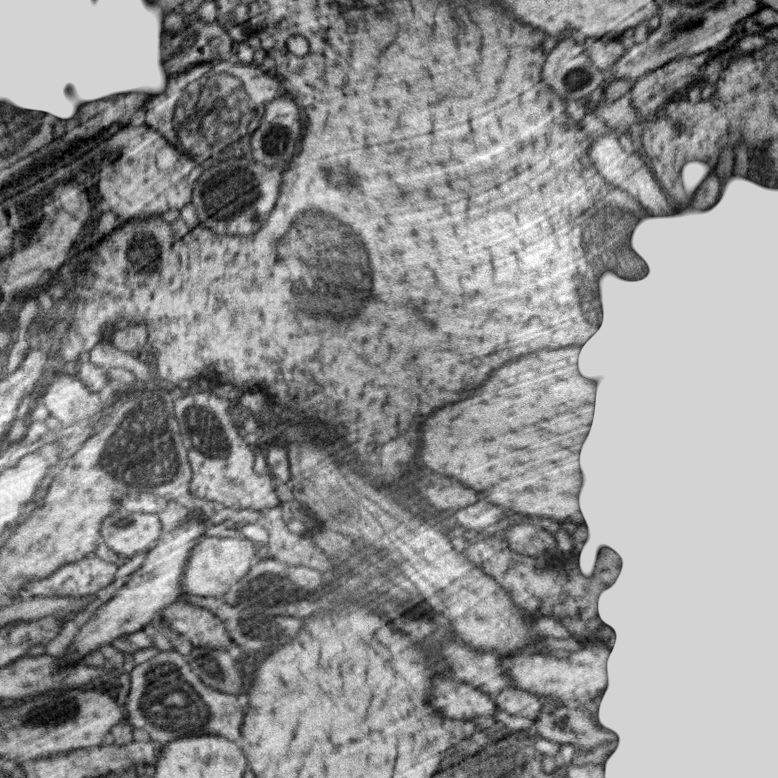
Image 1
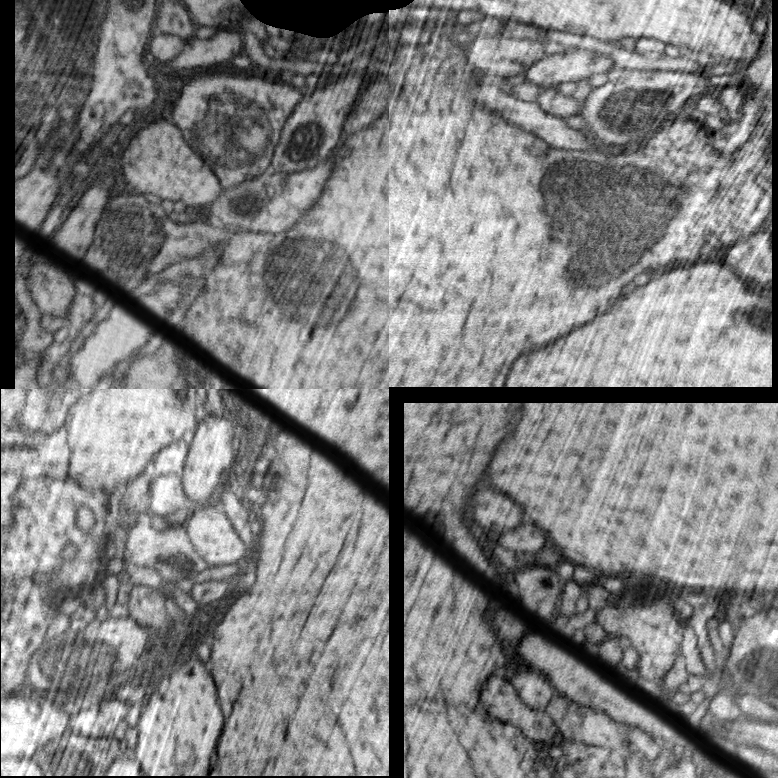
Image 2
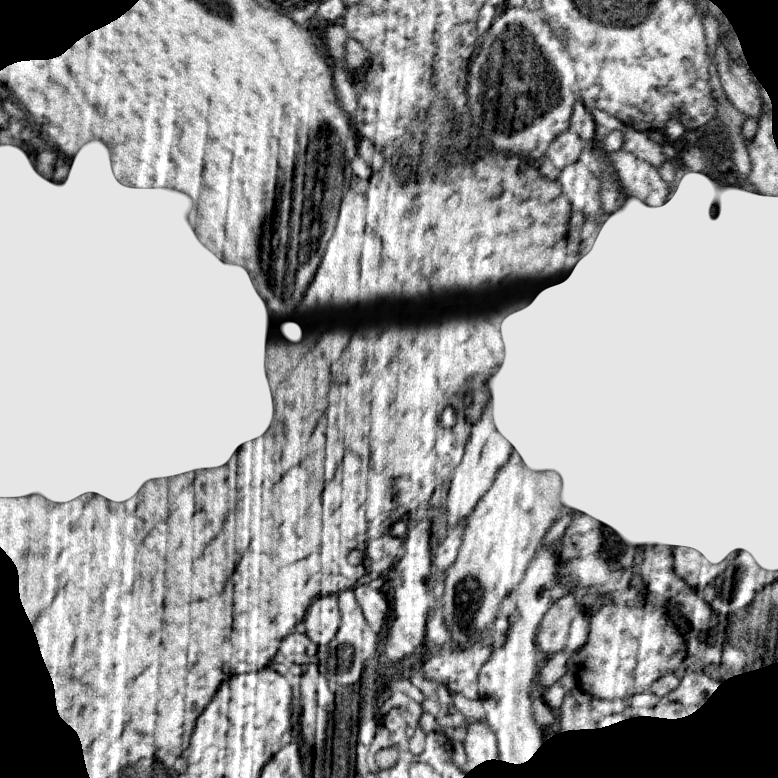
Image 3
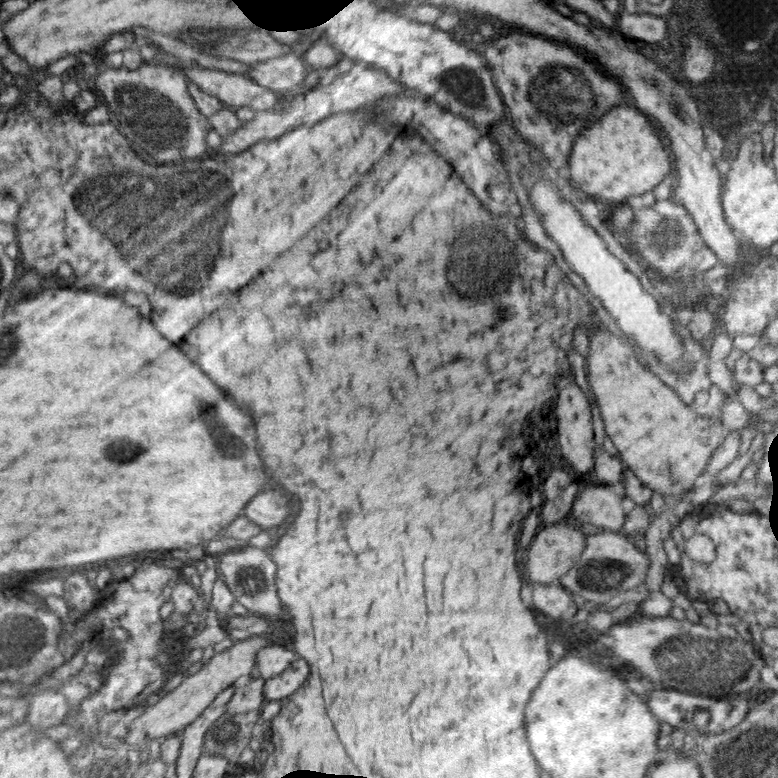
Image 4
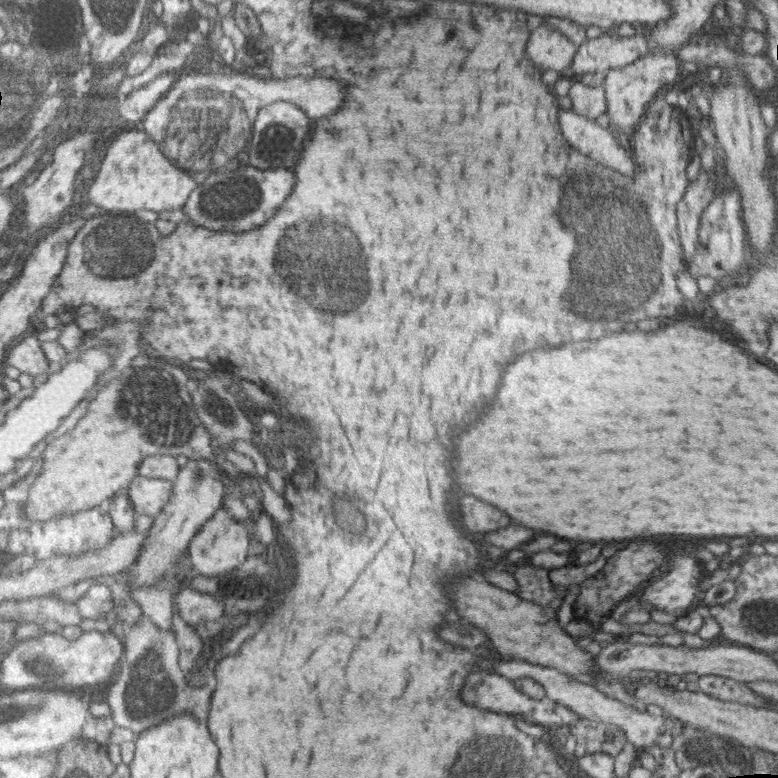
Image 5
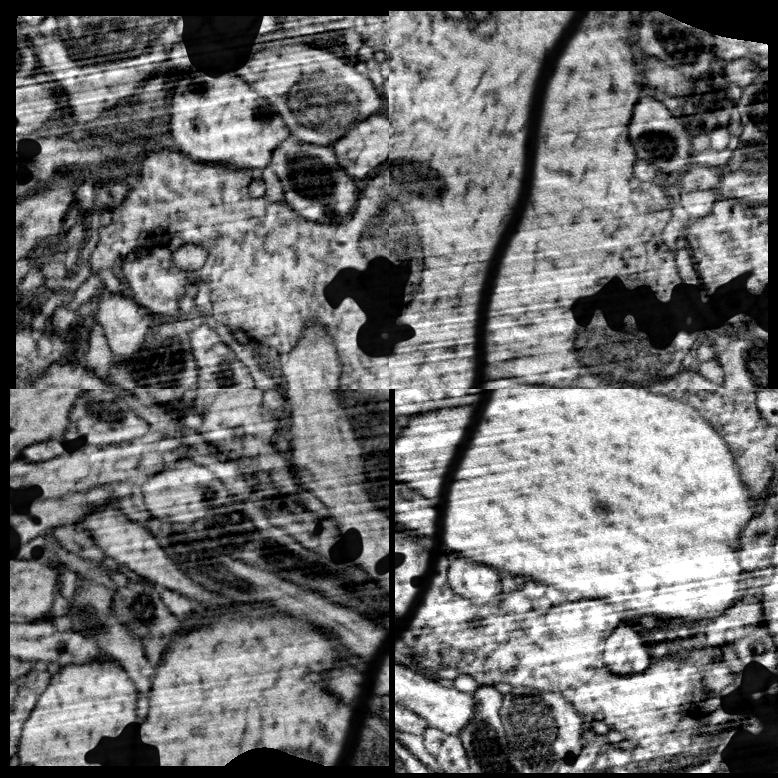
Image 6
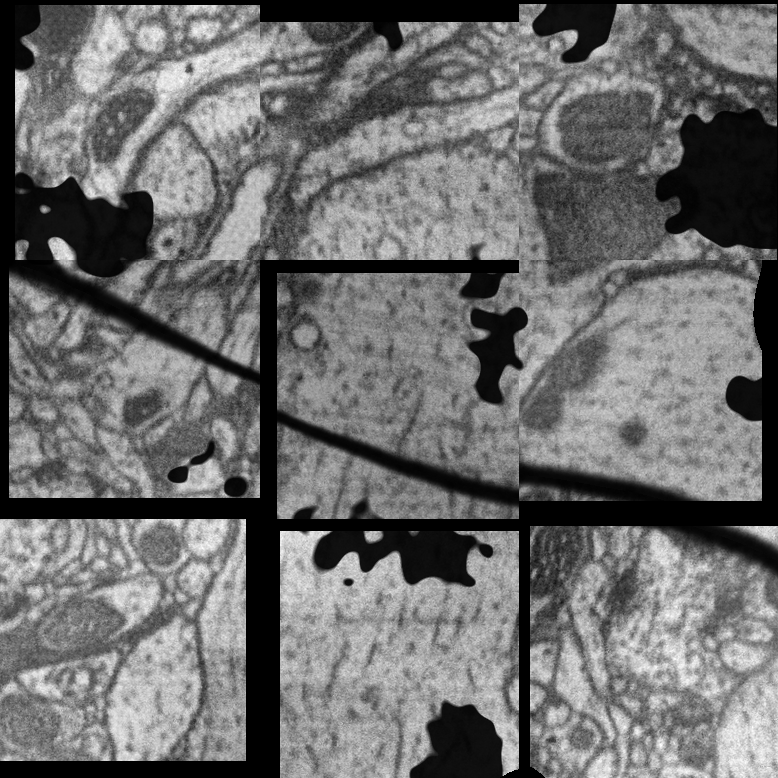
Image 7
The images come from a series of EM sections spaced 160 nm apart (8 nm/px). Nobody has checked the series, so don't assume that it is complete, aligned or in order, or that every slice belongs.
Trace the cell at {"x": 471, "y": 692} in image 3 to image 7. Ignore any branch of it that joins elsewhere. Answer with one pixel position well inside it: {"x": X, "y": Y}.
{"x": 130, "y": 464}

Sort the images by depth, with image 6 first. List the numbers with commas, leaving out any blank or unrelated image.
6, 1, 5, 2, 4, 7, 3

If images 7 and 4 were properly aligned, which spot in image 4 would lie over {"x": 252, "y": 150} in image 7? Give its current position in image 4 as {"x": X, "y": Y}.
{"x": 523, "y": 112}

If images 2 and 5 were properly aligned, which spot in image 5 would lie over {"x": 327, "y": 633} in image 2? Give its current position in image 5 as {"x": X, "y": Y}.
{"x": 330, "y": 666}

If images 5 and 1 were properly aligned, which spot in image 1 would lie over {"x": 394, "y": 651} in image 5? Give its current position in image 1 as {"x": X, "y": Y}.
{"x": 392, "y": 644}

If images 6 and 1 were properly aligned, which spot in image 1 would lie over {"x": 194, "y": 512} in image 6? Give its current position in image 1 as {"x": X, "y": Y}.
{"x": 237, "y": 583}

